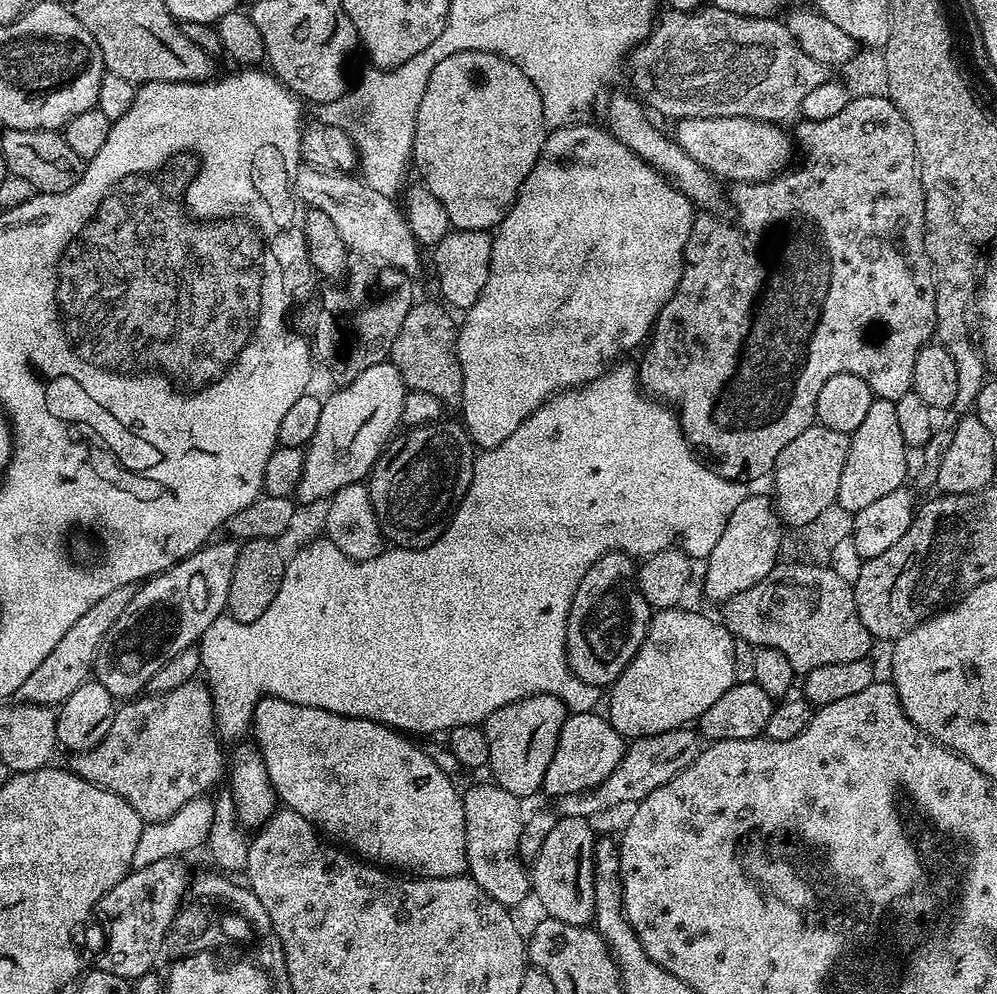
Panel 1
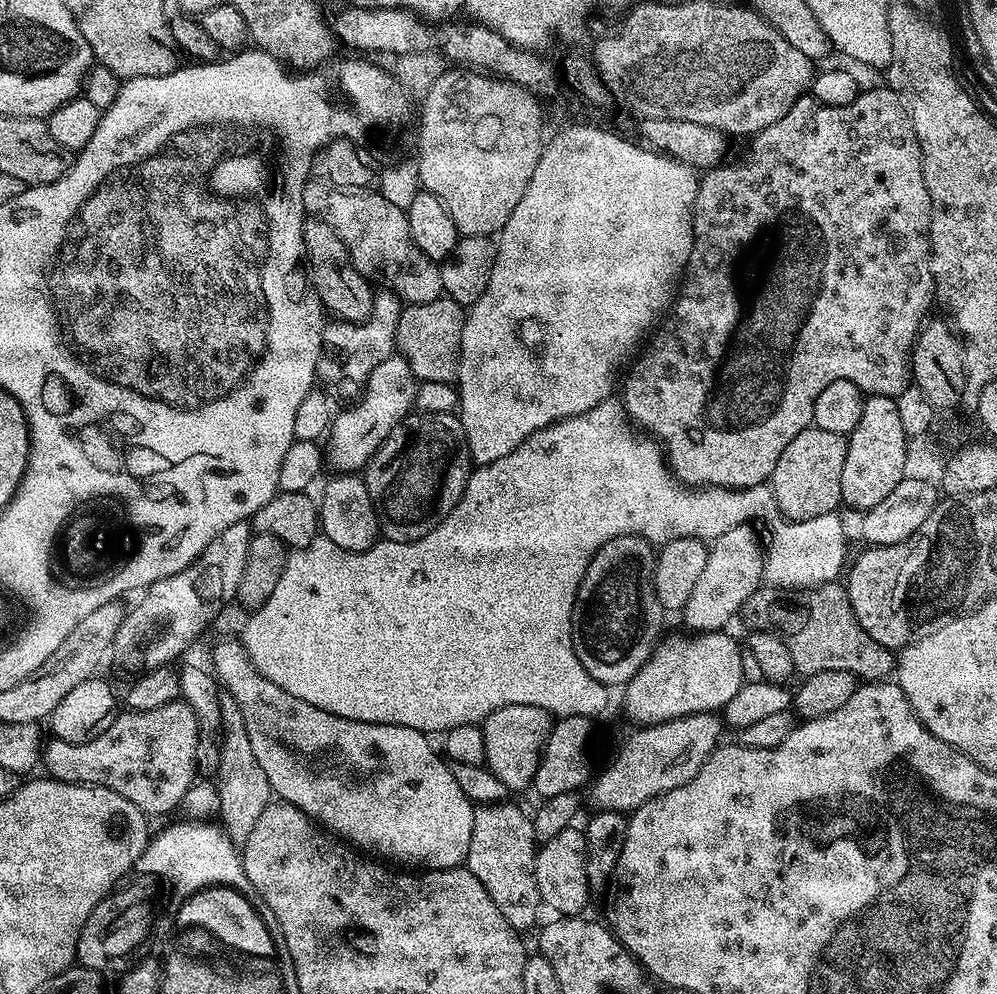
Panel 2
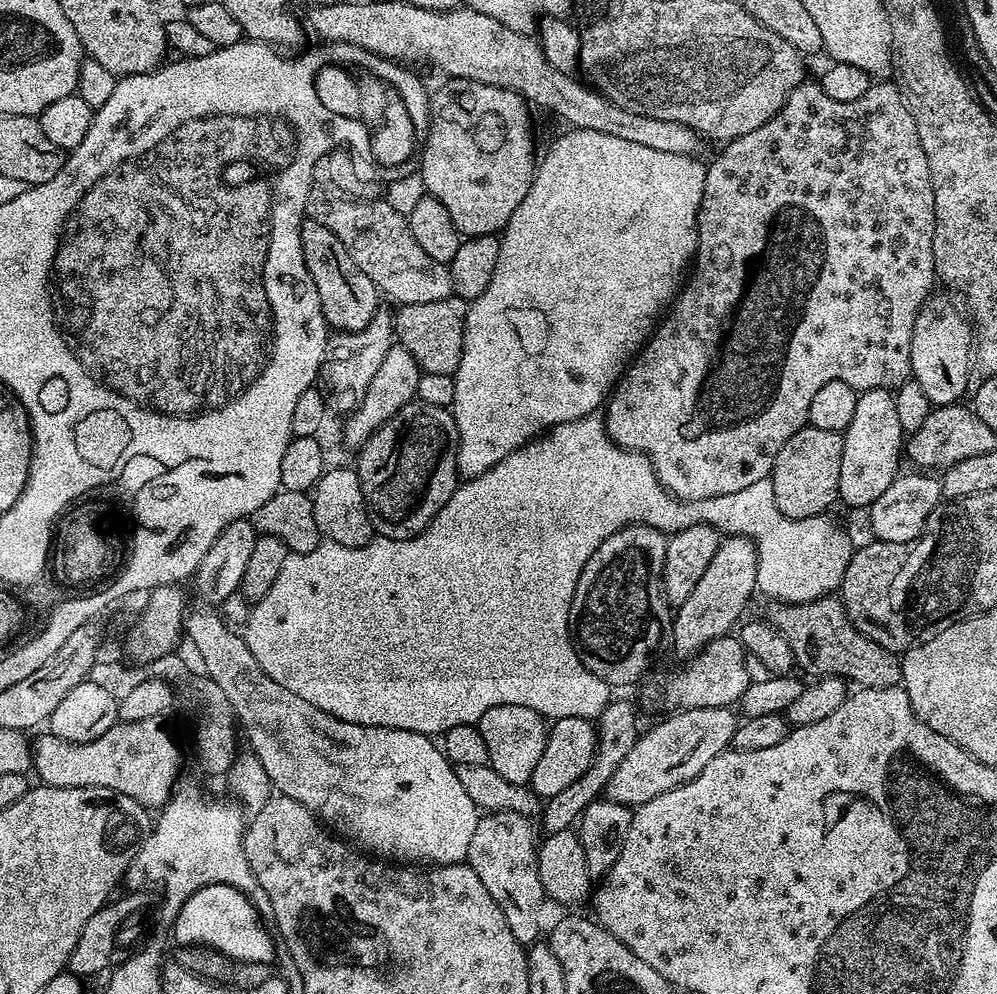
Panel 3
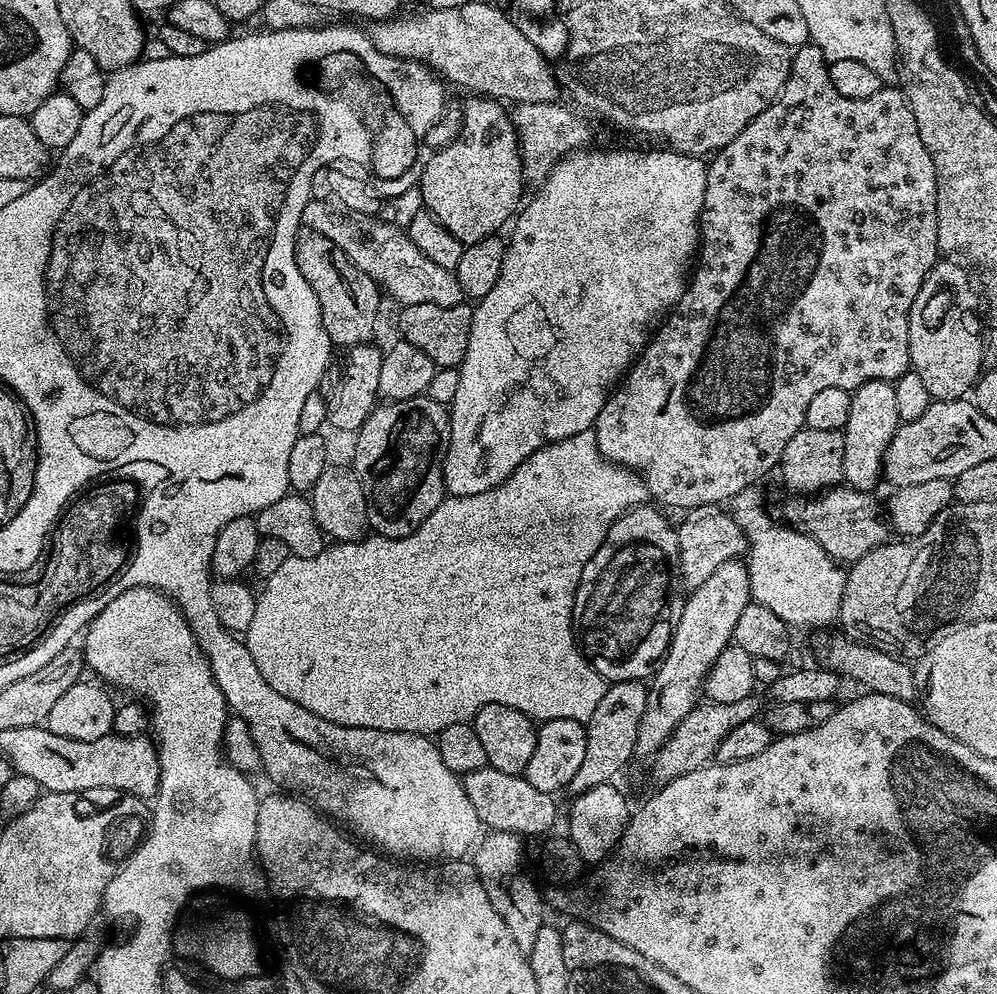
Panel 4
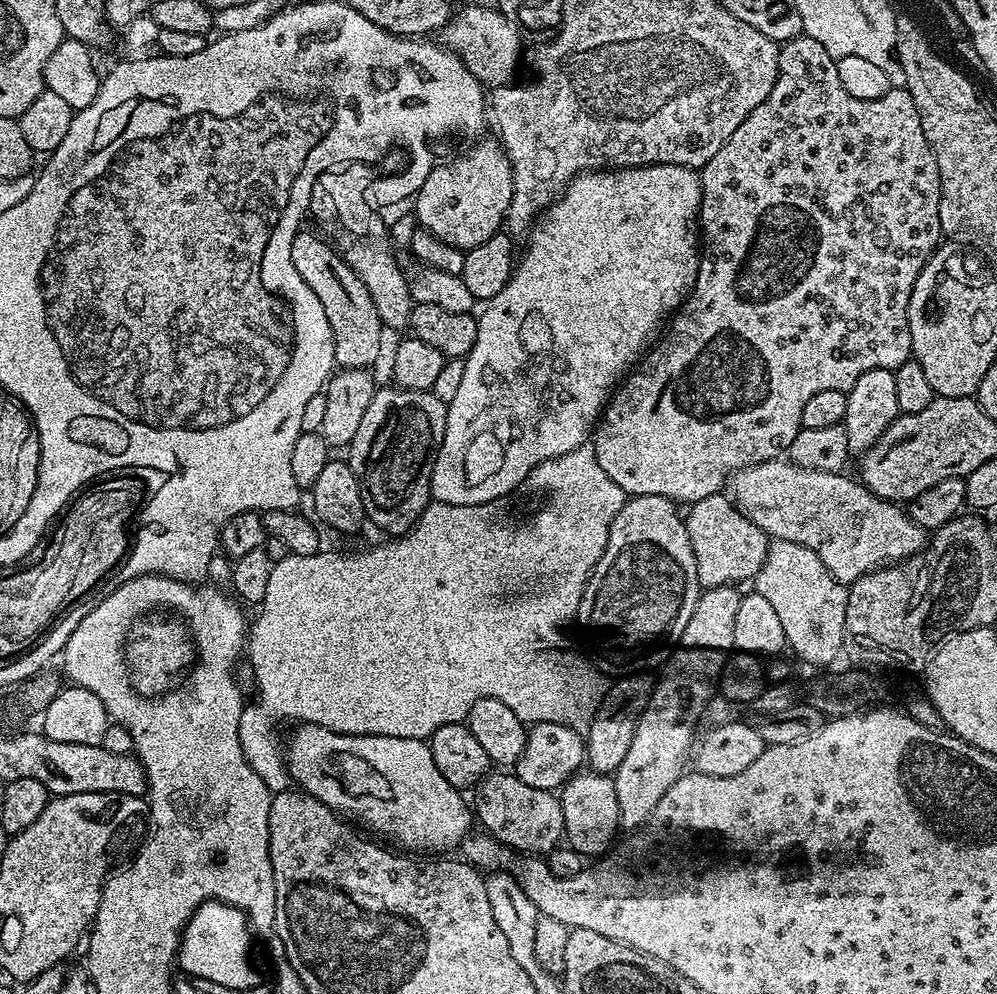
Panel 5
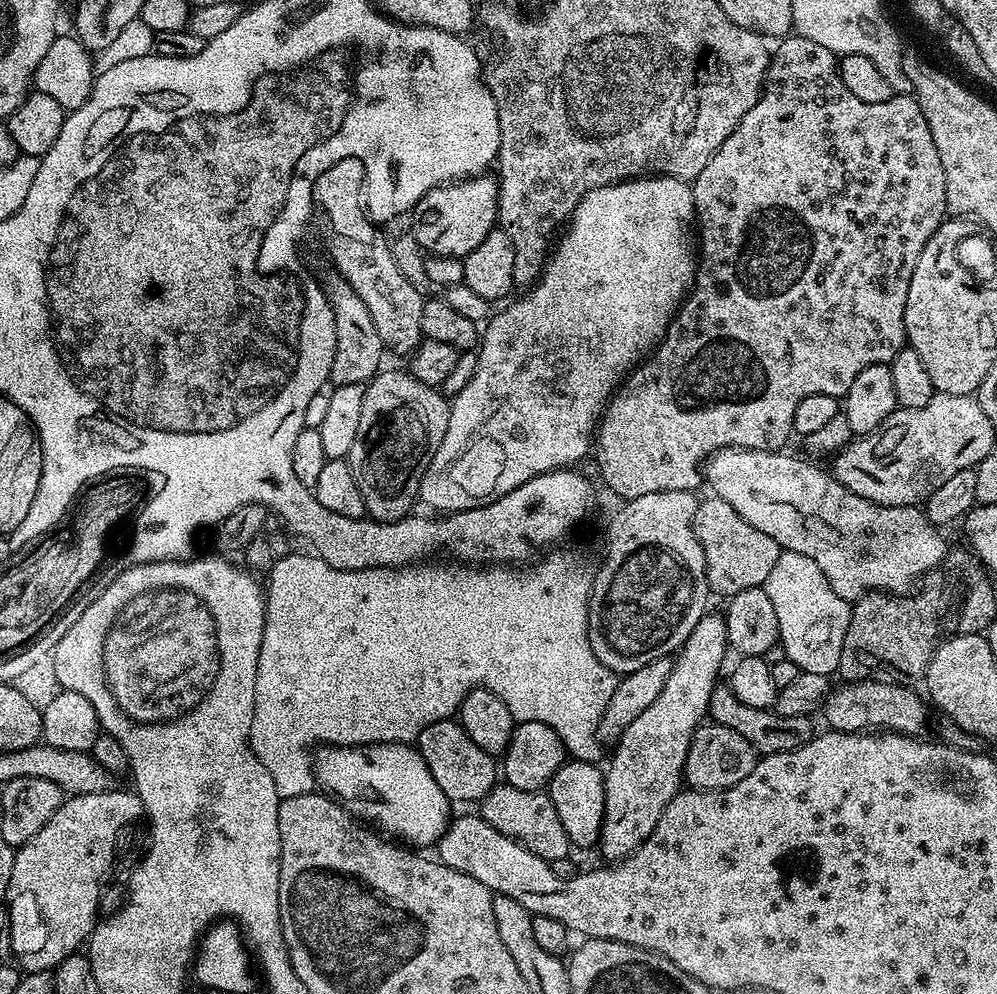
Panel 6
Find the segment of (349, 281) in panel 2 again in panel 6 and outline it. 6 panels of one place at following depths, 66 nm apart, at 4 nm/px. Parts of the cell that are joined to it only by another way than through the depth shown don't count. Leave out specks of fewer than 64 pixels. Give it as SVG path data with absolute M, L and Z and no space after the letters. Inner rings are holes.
M329 270L322 276L324 297L330 302L334 314L334 334L336 349L334 362L330 366L329 381L335 386L347 384L367 385L368 381L381 371L380 359L386 356L382 338L378 338L378 329L374 326L374 318L370 318L370 310L366 310L366 302L354 294L354 286L346 282L346 278L335 270Z

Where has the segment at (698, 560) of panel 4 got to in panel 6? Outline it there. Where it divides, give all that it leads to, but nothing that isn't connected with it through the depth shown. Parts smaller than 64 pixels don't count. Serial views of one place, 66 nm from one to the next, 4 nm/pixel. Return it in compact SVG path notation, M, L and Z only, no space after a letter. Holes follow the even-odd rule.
M708 494L705 500L703 497L697 503L694 530L706 558L708 587L713 593L721 592L724 598L731 598L742 590L763 586L782 551L774 538L750 526L750 522L746 522L746 518L742 518L742 514L730 506L730 502L714 494Z

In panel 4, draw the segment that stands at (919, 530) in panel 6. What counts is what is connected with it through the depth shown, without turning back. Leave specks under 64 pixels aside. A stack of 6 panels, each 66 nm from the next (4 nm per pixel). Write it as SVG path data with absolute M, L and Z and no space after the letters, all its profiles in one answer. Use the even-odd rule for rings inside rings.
M837 486L813 495L811 498L792 498L792 501L784 508L785 517L783 516L783 519L791 527L805 532L810 538L814 538L814 542L818 542L818 546L822 546L822 550L826 550L826 554L830 554L833 560L851 562L862 558L870 550L889 543L888 532L890 533L890 528L882 515L881 505L880 508L876 505L874 497L872 492L860 492L857 488Z

